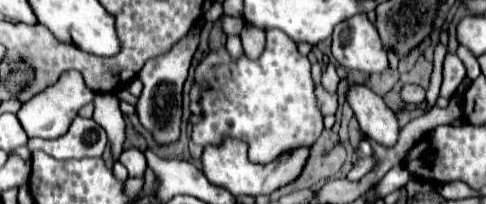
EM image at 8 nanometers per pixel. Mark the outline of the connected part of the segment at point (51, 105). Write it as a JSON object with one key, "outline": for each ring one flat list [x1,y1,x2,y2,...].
{"outline":[[68,71,68,73,64,73,64,77,60,77,60,81,56,85,52,85,52,89,38,93,32,101,28,101,28,105,22,105,18,111,18,119,24,127,24,131,28,133,28,137,58,139,68,131,72,119,78,115,78,109,84,107,86,103,90,103,92,99,94,99,94,93,88,93,88,89,84,89,84,81,82,81,80,73]]}

